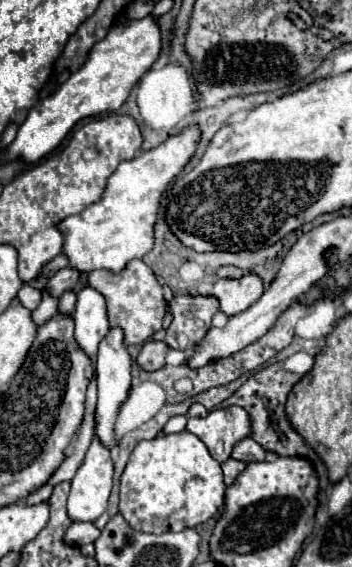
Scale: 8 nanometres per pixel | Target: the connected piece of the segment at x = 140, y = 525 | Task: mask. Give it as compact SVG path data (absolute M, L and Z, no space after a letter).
M190 431L182 433L158 433L158 437L150 441L140 441L130 459L128 465L122 473L120 479L120 503L118 509L126 523L144 533L166 533L166 531L184 531L188 527L196 527L204 521L208 521L216 511L224 505L224 479L222 479L222 469L216 459L208 453L206 445L192 435Z

